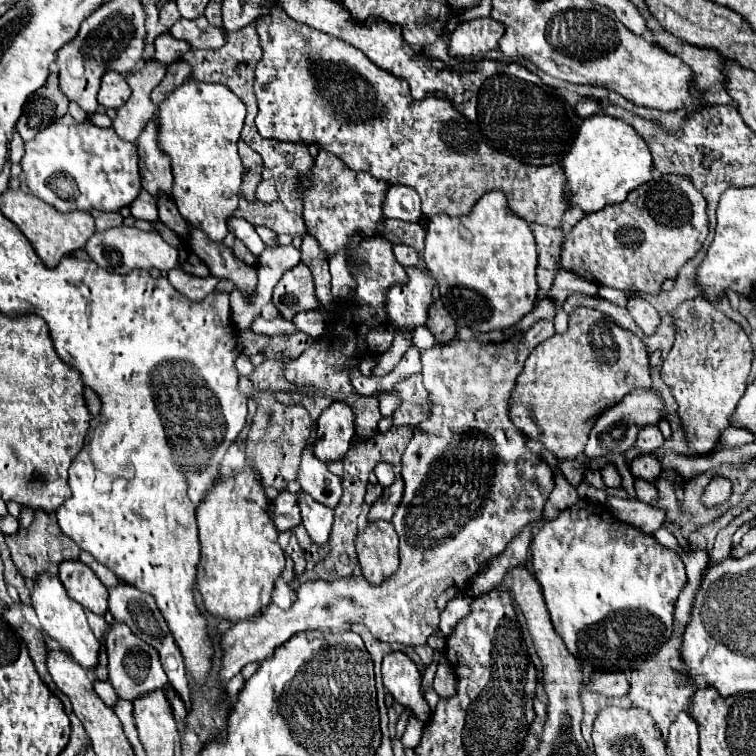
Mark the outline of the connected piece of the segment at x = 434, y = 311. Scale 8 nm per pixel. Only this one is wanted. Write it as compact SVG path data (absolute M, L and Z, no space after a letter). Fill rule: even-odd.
M436 299L434 305L430 307L430 317L428 317L426 327L432 331L436 341L442 343L442 345L456 337L456 323L454 323L454 319L450 317L450 313L446 311L446 307L442 305L440 299Z

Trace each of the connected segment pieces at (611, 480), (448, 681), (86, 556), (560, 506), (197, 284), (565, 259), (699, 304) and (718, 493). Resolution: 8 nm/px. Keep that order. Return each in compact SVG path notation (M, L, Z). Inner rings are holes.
M608 463L608 465L602 469L602 475L604 475L606 487L610 487L610 489L620 489L620 487L622 487L622 485L620 485L620 475L616 473L616 467L614 467L612 463Z
M446 655L440 657L438 671L434 677L434 689L440 697L454 697L454 673L450 669L450 663L446 661Z
M80 551L80 561L82 561L84 565L88 565L88 567L98 575L98 579L100 579L106 587L114 587L114 585L116 585L116 577L112 575L112 571L106 569L102 563L98 563L94 557L90 557L90 553Z
M558 475L558 477L556 477L556 487L554 487L554 491L550 493L550 497L548 497L546 505L544 505L542 515L544 515L546 521L552 521L560 511L576 505L576 501L578 501L576 489L570 487L570 483L564 481L564 479Z
M172 269L168 271L168 281L176 291L180 291L186 299L190 301L202 301L206 299L218 285L216 277L194 277L182 269Z
M664 175L660 181L650 181L634 189L624 203L606 205L606 209L600 209L598 213L588 213L566 235L560 255L562 255L562 265L586 281L622 289L624 293L628 293L634 287L640 293L658 295L662 281L676 279L680 267L688 259L696 257L706 237L708 237L708 215L702 193L694 189L688 177Z
M702 297L678 305L674 317L676 341L662 363L660 377L670 387L678 403L678 415L688 433L688 445L702 453L710 453L716 447L722 429L728 427L730 417L746 391L752 345L736 321L726 317Z
M714 477L702 493L702 503L706 507L716 507L716 505L728 501L730 495L732 495L732 483L724 477Z

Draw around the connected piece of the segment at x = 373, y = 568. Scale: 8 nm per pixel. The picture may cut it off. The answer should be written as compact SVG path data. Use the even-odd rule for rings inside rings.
M372 521L354 539L362 575L380 585L398 569L398 535L388 521Z

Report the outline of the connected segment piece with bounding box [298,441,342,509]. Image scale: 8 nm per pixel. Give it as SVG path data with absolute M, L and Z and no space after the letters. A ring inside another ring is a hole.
M312 441L302 451L302 465L298 473L298 483L304 493L314 497L314 501L334 509L342 497L342 479L332 475L328 467L318 461L312 453Z

